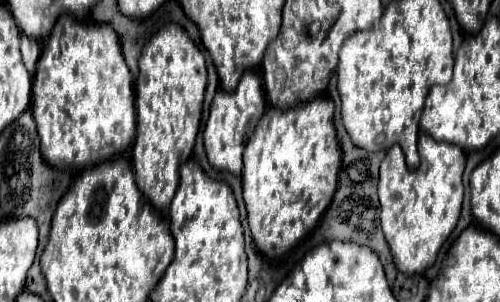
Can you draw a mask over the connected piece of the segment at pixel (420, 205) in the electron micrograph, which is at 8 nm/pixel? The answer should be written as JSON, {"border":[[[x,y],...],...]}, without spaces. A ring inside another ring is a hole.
{"border":[[[420,134],[418,152],[420,168],[408,170],[404,164],[402,148],[392,146],[382,160],[378,180],[382,232],[390,246],[394,264],[406,276],[422,274],[428,266],[434,264],[440,246],[456,228],[464,200],[464,152],[458,146],[450,146],[448,142],[434,142],[434,138],[428,134]]]}

